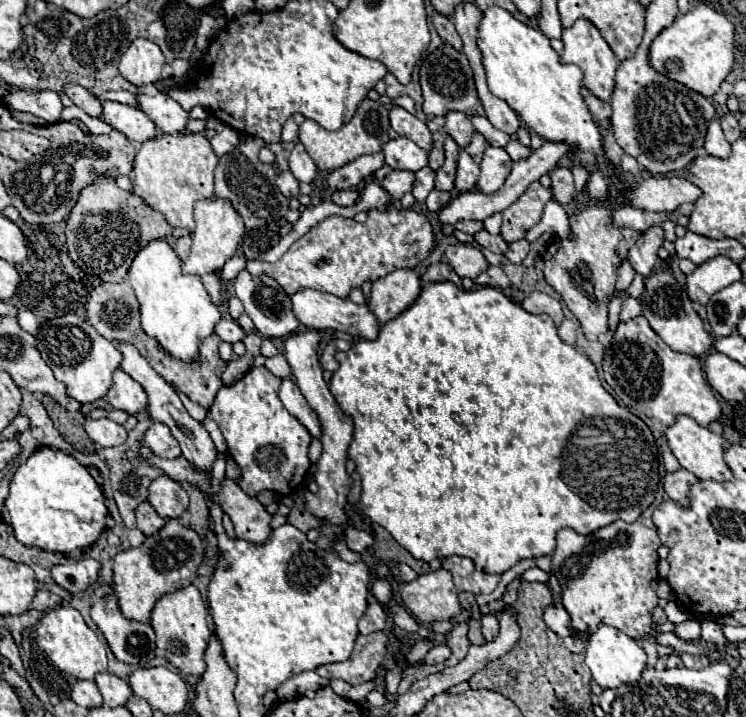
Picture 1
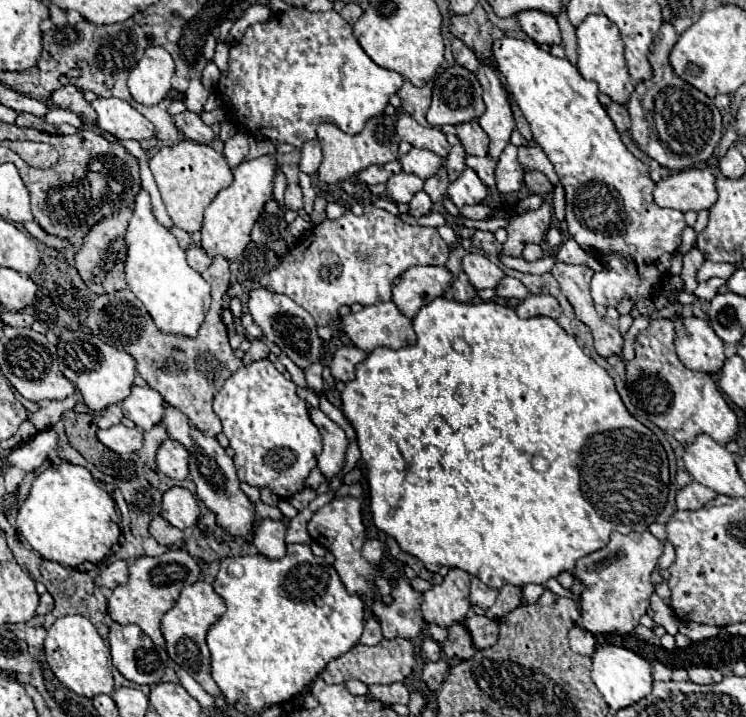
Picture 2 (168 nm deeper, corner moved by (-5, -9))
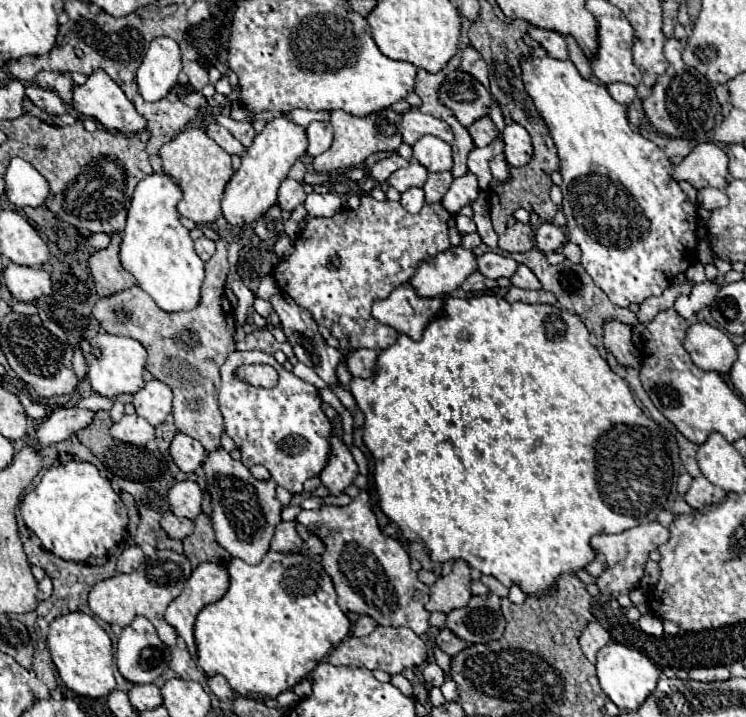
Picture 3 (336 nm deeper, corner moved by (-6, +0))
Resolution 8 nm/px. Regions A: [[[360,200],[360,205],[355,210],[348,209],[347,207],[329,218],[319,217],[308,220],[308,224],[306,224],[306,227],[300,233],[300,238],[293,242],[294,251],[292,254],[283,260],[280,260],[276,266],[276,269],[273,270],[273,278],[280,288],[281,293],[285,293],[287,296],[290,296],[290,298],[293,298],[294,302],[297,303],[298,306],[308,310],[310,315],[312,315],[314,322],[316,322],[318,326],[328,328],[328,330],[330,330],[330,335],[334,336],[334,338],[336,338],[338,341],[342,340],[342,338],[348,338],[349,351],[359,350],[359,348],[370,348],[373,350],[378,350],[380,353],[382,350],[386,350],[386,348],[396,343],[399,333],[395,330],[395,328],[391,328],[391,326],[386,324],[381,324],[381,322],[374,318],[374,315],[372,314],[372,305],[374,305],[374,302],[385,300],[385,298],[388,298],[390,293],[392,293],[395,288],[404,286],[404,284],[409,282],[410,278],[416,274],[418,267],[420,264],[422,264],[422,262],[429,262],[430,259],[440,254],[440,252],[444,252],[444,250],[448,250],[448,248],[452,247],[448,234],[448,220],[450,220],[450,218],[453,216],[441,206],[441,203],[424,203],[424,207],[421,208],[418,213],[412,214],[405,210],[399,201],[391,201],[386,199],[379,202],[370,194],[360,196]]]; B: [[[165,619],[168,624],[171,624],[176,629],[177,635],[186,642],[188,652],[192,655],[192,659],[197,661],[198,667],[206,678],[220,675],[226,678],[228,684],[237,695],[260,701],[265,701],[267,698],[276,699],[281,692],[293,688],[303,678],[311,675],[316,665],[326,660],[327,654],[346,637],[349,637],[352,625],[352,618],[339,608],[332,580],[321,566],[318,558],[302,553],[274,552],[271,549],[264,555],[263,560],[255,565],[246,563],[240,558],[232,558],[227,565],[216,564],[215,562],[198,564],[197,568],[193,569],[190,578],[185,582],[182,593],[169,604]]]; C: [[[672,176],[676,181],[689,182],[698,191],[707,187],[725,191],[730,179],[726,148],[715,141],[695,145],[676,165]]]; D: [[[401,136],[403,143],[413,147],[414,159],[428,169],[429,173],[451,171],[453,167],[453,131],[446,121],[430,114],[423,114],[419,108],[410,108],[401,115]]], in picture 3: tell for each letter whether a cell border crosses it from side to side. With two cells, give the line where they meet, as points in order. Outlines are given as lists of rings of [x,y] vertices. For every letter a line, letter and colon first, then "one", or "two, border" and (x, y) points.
A: one
B: two, border (227, 565), (227, 589), (216, 601), (205, 605), (194, 618), (196, 659)
C: one
D: two, border (450, 143), (428, 133), (423, 135), (413, 146)

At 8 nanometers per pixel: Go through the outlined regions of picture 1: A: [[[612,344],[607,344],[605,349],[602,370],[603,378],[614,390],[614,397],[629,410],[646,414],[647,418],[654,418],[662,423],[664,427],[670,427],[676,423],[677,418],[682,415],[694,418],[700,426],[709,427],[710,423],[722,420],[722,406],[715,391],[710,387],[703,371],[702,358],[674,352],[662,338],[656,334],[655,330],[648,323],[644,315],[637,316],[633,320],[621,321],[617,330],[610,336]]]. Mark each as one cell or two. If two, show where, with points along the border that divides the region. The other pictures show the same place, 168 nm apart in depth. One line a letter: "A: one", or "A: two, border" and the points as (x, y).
A: one

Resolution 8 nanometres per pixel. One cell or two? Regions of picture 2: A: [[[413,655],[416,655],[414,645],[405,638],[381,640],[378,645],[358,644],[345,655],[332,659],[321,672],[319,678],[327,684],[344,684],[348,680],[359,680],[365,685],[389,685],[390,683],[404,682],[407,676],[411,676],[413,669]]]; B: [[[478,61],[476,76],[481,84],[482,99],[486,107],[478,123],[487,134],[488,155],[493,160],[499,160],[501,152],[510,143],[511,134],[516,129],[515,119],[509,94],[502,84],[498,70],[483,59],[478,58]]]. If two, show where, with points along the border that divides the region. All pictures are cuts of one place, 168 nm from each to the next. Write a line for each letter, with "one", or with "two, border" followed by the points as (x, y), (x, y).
A: one
B: one

